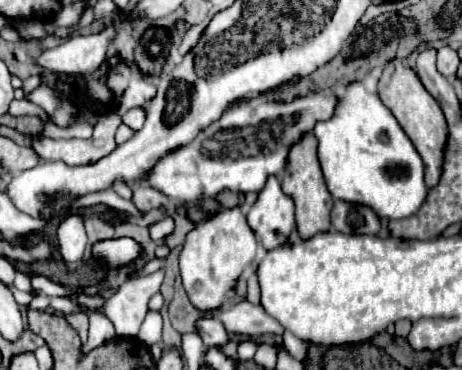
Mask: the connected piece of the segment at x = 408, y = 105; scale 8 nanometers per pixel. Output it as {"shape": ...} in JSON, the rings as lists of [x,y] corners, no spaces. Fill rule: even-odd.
{"shape":[[[394,59],[390,61],[378,81],[378,95],[382,103],[392,111],[392,115],[398,119],[400,127],[406,131],[410,141],[414,143],[416,151],[420,153],[424,165],[426,165],[426,185],[434,187],[440,179],[440,167],[442,167],[442,151],[446,143],[446,121],[442,115],[442,109],[438,107],[436,99],[422,87],[422,81],[418,79],[418,73],[410,67],[406,67],[402,61]]]}

